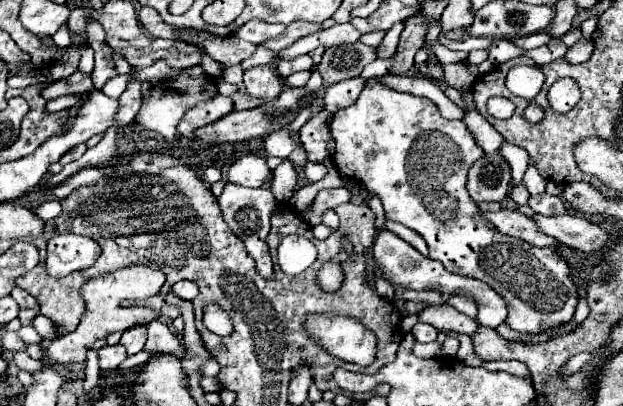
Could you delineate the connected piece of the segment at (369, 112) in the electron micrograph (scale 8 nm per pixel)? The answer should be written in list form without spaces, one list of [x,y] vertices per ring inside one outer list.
[[[366,80],[358,100],[336,112],[330,122],[330,134],[336,142],[334,164],[340,176],[360,182],[366,190],[378,194],[388,220],[400,222],[416,230],[430,248],[430,258],[440,260],[448,272],[484,280],[508,304],[506,324],[520,332],[540,332],[558,324],[570,322],[578,304],[578,292],[570,278],[570,268],[558,250],[534,248],[524,240],[508,238],[492,226],[468,196],[466,180],[470,166],[484,156],[472,132],[462,120],[446,120],[440,116],[438,106],[420,96],[396,92],[376,80]]]

